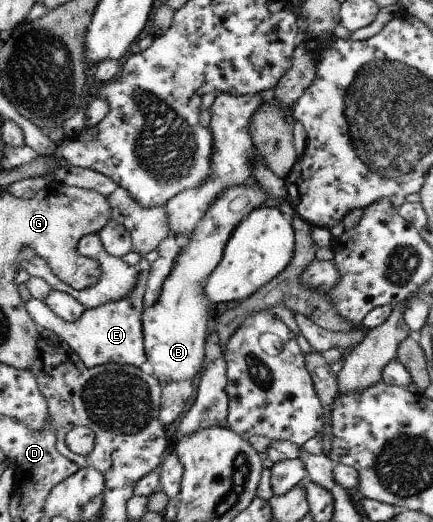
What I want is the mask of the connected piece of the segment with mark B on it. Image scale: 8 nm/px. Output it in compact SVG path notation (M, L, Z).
M255 182L250 185L227 187L203 213L192 231L190 241L178 252L171 272L162 284L157 302L142 310L141 322L144 334L146 360L154 370L154 376L162 384L183 379L193 380L204 367L205 341L212 329L212 306L206 297L206 278L223 258L227 241L237 225L270 197Z

